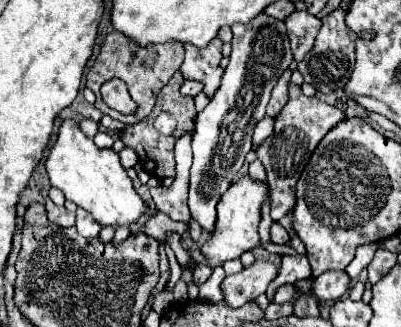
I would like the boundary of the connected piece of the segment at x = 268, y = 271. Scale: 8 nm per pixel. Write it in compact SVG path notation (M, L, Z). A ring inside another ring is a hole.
M255 261L251 267L227 277L221 285L229 305L241 307L267 291L267 285L279 275L279 267L271 261Z

